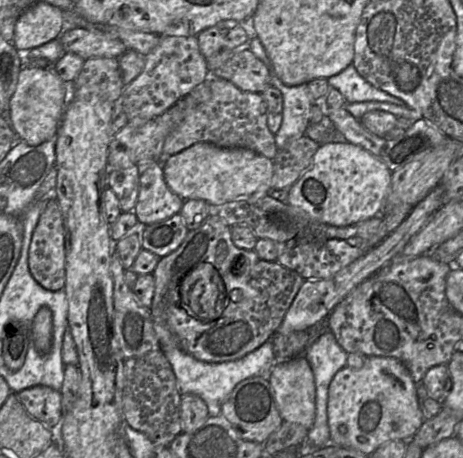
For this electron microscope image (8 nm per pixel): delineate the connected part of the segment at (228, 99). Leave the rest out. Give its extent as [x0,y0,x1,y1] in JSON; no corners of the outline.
[162,77,278,161]

